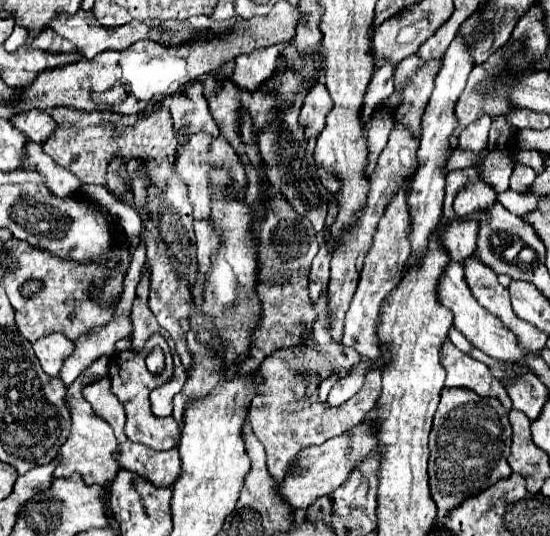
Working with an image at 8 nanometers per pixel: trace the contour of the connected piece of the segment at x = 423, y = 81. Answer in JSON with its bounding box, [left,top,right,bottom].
[392,55,442,137]

